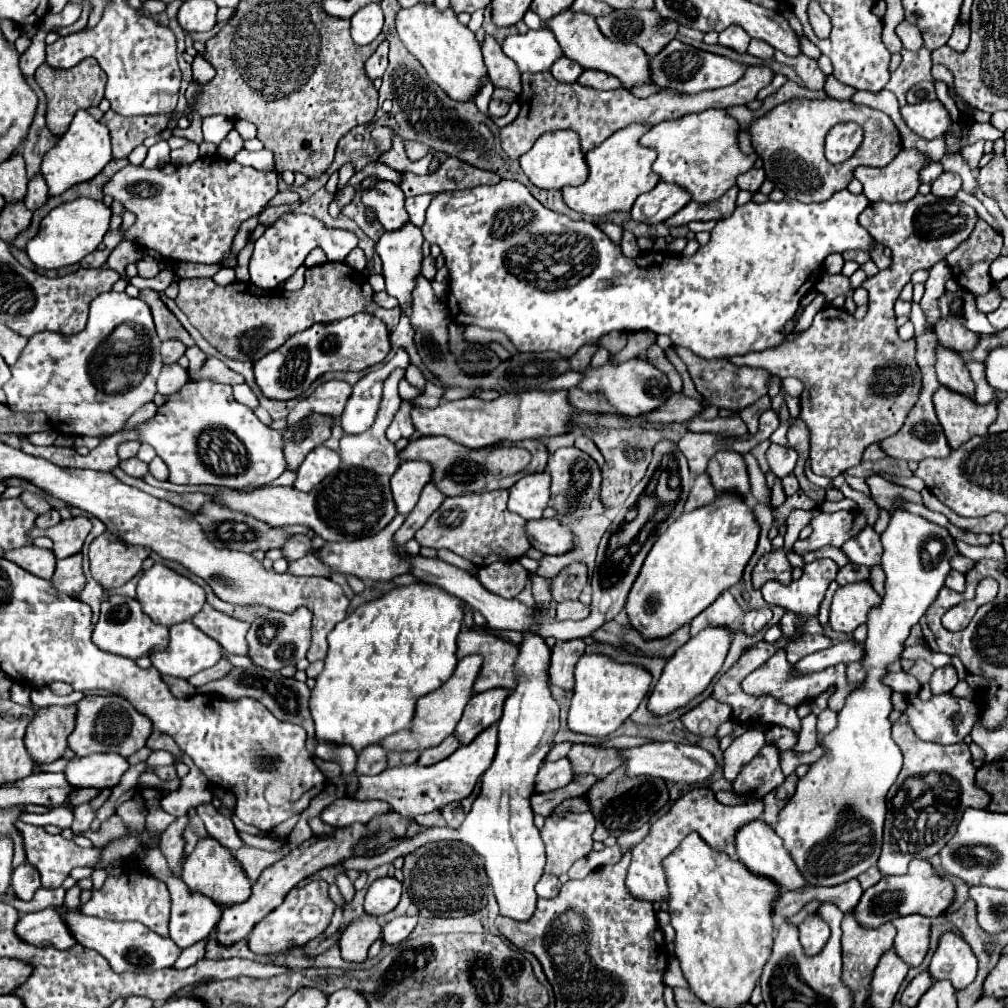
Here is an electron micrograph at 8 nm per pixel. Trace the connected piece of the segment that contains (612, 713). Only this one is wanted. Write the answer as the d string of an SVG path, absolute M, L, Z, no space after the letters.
M582 655L576 663L576 687L568 709L568 729L590 737L614 733L640 705L650 687L650 673L636 665L622 665L606 655Z

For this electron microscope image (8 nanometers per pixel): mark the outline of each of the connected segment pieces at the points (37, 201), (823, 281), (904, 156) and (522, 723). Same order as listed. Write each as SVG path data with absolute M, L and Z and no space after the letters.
M38 175L38 177L34 177L34 179L28 183L28 195L26 195L24 205L26 205L30 211L36 211L36 209L40 209L40 207L48 201L48 197L50 197L48 187L46 187L44 179Z
M824 273L824 275L818 279L818 283L816 283L816 291L824 295L824 307L828 307L834 297L844 295L847 298L845 300L844 309L850 314L854 314L856 311L857 306L852 299L854 290L850 287L848 277Z
M902 149L884 169L868 171L866 167L856 169L856 179L864 185L864 195L870 201L908 201L918 193L920 171L930 159L916 149Z
M532 633L524 635L520 655L516 659L518 685L512 689L504 703L504 713L498 723L498 749L494 761L482 775L480 795L476 797L472 811L466 815L458 829L429 828L381 855L372 858L351 857L342 863L344 870L369 872L383 864L393 863L396 858L406 856L427 843L448 839L462 841L484 859L486 875L500 905L500 915L514 921L528 921L534 915L538 901L534 885L540 881L546 863L544 843L534 825L530 795L534 791L534 777L544 757L548 755L554 735L560 727L560 709L548 689L548 667L550 649L544 639Z

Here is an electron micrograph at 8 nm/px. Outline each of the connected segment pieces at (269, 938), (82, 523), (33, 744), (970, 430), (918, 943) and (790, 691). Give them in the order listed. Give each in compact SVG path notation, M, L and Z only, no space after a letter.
M310 881L304 887L294 887L286 895L284 903L280 907L276 907L274 911L270 911L270 915L266 915L252 929L252 933L248 937L248 947L256 955L278 955L278 953L290 951L292 947L304 947L310 939L320 937L324 933L324 929L332 921L334 909L336 909L336 905L328 897L326 881Z
M80 515L80 517L70 517L70 519L62 519L58 525L50 527L50 529L32 528L28 532L31 539L37 537L50 537L54 541L54 555L56 559L64 559L70 555L80 553L86 535L90 533L92 523L88 517Z
M76 705L38 709L30 719L24 743L36 763L52 763L62 757L66 739L76 725Z
M946 387L934 393L934 407L952 449L958 449L974 435L988 435L988 427L996 421L996 403L978 405Z
M914 913L894 919L892 923L898 929L898 935L894 939L896 953L910 967L918 967L930 949L930 919Z
M778 651L778 653L772 655L764 665L760 665L756 671L752 671L752 673L740 683L740 687L742 687L742 691L746 691L746 693L750 693L750 695L768 695L768 693L770 693L772 697L780 699L782 703L788 703L790 707L798 707L798 705L800 705L802 701L806 701L806 699L816 699L820 693L824 693L824 691L828 691L830 687L834 687L834 691L832 691L832 695L830 695L830 699L828 699L828 707L838 713L838 711L844 707L844 701L846 701L848 693L854 691L858 685L856 685L856 683L850 683L850 681L846 679L846 665L844 665L844 663L838 663L838 665L826 667L826 669L822 669L822 671L804 675L804 673L798 673L792 663L788 663L784 651Z

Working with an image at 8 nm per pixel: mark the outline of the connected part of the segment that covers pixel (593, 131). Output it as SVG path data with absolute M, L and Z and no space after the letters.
M748 67L746 73L728 87L702 91L696 95L674 95L668 91L654 93L646 99L638 99L630 95L626 89L612 89L612 91L596 91L590 87L580 87L580 83L560 83L552 77L550 71L542 73L522 73L522 93L518 97L520 115L500 129L502 149L510 159L520 159L520 155L528 153L536 139L548 131L556 129L572 129L580 135L582 151L588 153L590 149L598 147L618 129L628 127L630 123L662 123L668 119L680 119L690 113L700 113L704 109L726 109L732 105L746 105L748 101L756 99L756 93L772 81L774 73L768 67Z

